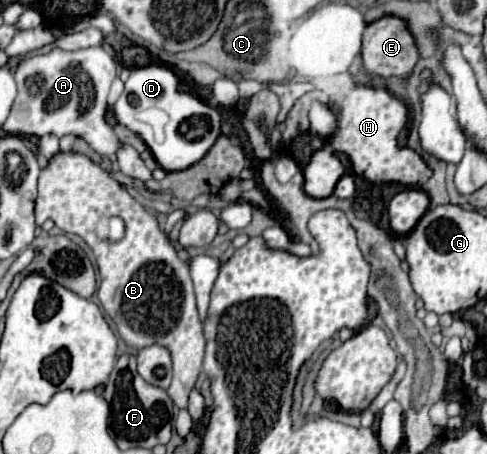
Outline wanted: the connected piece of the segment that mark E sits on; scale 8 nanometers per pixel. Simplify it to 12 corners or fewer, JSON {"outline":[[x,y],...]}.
{"outline":[[383,16],[365,28],[369,74],[403,76],[419,60],[407,22]]}

